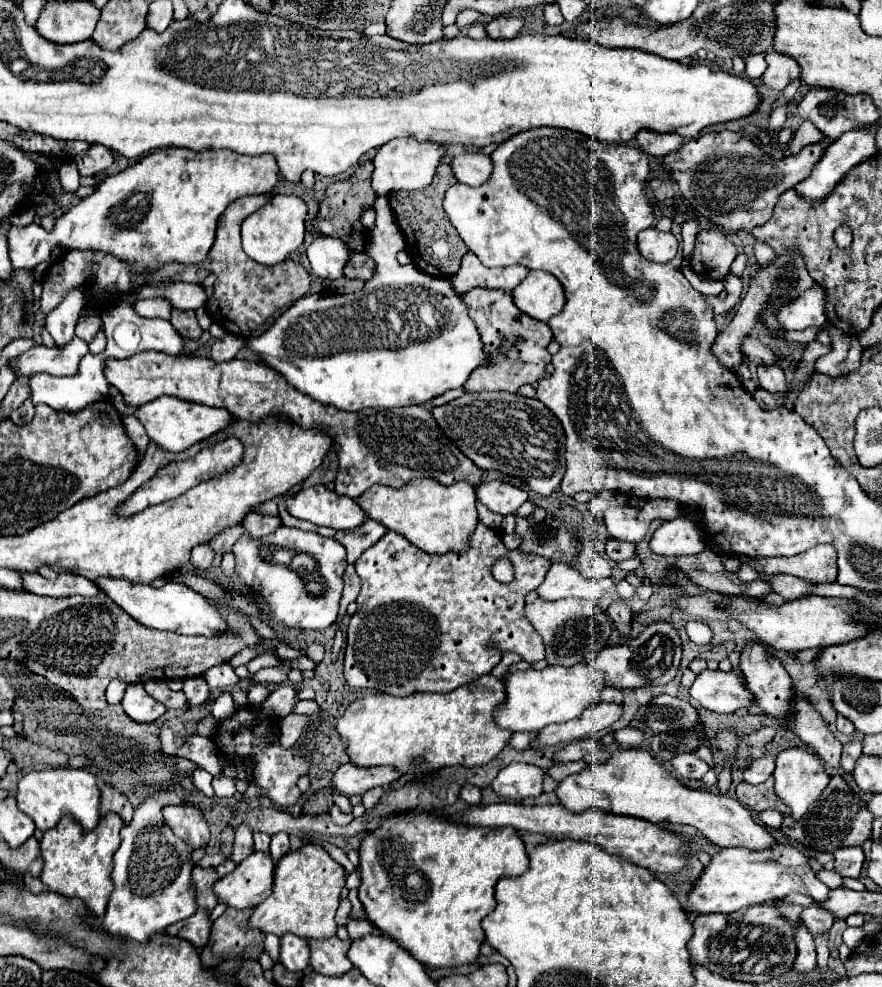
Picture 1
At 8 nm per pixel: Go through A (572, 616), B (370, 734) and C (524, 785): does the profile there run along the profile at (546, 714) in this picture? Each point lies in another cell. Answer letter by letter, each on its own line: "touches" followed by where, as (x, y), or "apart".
A: touches (569, 666)
B: touches (498, 705)
C: apart

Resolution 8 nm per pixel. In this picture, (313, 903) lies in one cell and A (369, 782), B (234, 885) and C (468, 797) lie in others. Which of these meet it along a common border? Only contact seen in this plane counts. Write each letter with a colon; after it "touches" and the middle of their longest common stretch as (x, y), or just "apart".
A: apart
B: touches (270, 889)
C: apart

